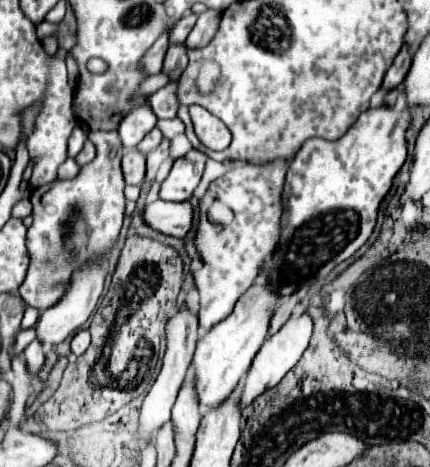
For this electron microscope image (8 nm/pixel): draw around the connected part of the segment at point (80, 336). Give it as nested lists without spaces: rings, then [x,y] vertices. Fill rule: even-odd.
[[[78,330],[72,338],[72,354],[80,356],[86,352],[86,348],[90,346],[90,332],[88,330]]]

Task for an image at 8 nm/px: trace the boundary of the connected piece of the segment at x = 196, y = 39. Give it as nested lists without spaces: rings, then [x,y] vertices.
[[[208,10],[208,12],[200,14],[200,18],[194,26],[194,32],[190,32],[190,46],[192,48],[202,48],[214,38],[214,34],[220,26],[220,16],[222,14],[218,10]]]

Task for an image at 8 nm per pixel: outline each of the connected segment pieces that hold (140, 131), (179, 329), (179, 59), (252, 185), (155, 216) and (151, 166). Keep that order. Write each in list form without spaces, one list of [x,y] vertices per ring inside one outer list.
[[[136,108],[132,114],[128,114],[118,128],[124,148],[126,150],[136,148],[138,142],[154,128],[154,124],[156,124],[156,116],[152,108]]]
[[[182,304],[178,310],[170,312],[166,322],[164,322],[164,336],[166,336],[166,354],[164,354],[164,360],[162,360],[162,370],[152,386],[152,390],[148,392],[144,404],[142,404],[142,410],[140,410],[140,436],[142,436],[142,444],[154,440],[156,436],[156,430],[160,428],[160,424],[168,422],[170,420],[170,410],[172,410],[172,404],[178,396],[178,390],[184,382],[184,374],[192,362],[192,356],[194,356],[194,348],[196,348],[196,340],[198,340],[198,334],[196,334],[196,328],[198,328],[198,318],[196,314],[190,310],[188,304]]]
[[[170,44],[166,58],[164,58],[164,72],[172,76],[172,80],[178,80],[180,74],[188,66],[188,54],[186,54],[186,44]]]
[[[278,158],[272,162],[258,162],[258,164],[236,164],[224,176],[216,178],[206,194],[200,198],[200,220],[196,228],[194,246],[200,254],[202,266],[192,270],[198,294],[200,294],[200,332],[208,332],[216,322],[224,320],[232,310],[240,294],[244,294],[254,278],[260,274],[266,260],[274,254],[278,246],[278,238],[282,232],[282,190],[284,178],[288,172],[288,160]]]
[[[156,200],[144,206],[142,220],[146,226],[164,236],[184,238],[192,226],[192,206],[190,202]]]
[[[162,140],[162,144],[156,148],[156,150],[152,150],[150,154],[148,154],[148,172],[146,172],[146,180],[152,180],[154,176],[156,176],[156,170],[160,168],[160,164],[168,158],[168,144],[170,144],[170,140]]]

